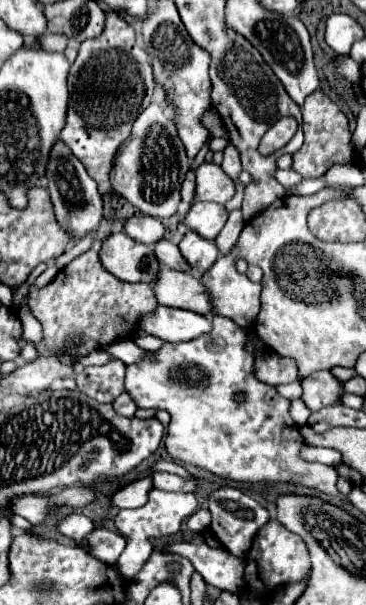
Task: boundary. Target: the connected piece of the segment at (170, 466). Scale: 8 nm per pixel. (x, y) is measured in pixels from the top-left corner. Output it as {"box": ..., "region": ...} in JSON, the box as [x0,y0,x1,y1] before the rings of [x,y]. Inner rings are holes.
{"box":[151,460,192,479],"region":[[[159,460],[153,467],[151,467],[151,473],[155,472],[170,472],[170,473],[177,473],[177,475],[181,475],[184,479],[190,479],[192,476],[190,473],[187,473],[185,471],[185,468],[177,463],[175,461],[165,461],[165,460]]]}

